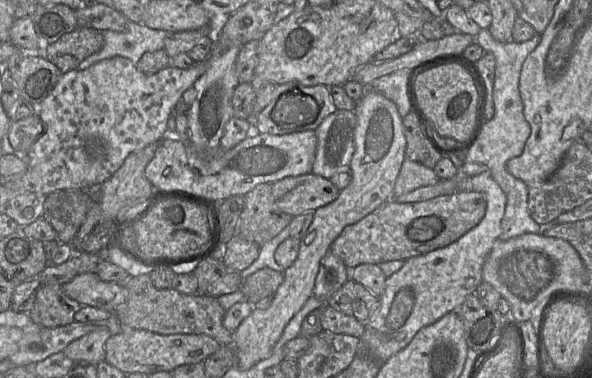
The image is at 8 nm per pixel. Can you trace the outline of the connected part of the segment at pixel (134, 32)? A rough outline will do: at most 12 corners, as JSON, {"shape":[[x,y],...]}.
{"shape":[[128,19],[124,32],[100,32],[103,47],[82,60],[84,70],[115,56],[137,65],[164,49],[169,33]]}

